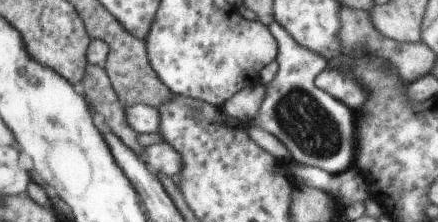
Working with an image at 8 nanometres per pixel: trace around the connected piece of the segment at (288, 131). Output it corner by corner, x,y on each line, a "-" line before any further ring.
272,21
266,27
279,45
275,59
278,69
274,79
265,85
267,91
258,111
246,124
271,133
290,151
290,160
293,159
296,164
312,166
329,174
348,170
354,153
354,113
318,88
312,80
327,66
327,61
299,46
278,23

